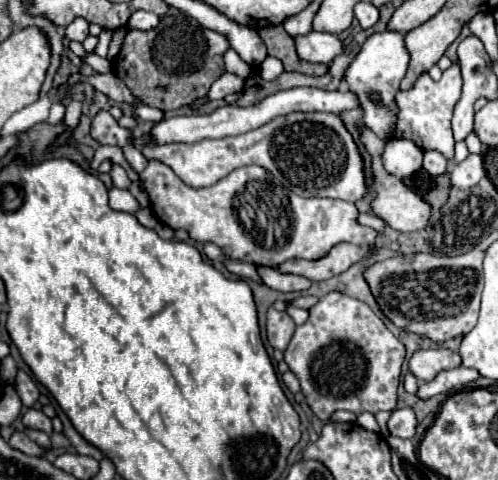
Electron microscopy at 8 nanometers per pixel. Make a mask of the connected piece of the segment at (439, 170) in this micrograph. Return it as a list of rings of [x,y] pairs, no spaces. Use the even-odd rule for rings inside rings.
[[[430,150],[430,152],[424,154],[422,168],[424,168],[430,176],[440,176],[440,174],[444,174],[444,170],[446,170],[446,158],[444,158],[440,152]]]

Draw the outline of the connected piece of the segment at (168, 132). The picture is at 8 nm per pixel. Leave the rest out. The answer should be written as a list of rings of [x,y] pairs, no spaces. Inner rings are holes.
[[[290,88],[282,92],[274,92],[266,98],[262,98],[258,104],[240,108],[236,104],[232,106],[222,106],[214,110],[212,114],[194,114],[194,116],[176,116],[164,122],[158,122],[150,130],[150,138],[154,144],[172,144],[172,142],[198,142],[204,138],[226,138],[226,136],[236,136],[248,130],[254,130],[258,126],[264,126],[266,122],[274,120],[276,116],[286,116],[292,112],[342,112],[356,108],[358,100],[352,92],[328,92],[328,90],[318,90],[318,88]]]

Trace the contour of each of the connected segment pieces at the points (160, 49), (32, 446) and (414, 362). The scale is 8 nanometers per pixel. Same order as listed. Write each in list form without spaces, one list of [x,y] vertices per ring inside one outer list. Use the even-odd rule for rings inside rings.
[[[162,16],[154,30],[128,30],[122,50],[112,62],[112,72],[144,104],[162,112],[176,110],[190,104],[194,98],[208,94],[212,82],[224,74],[222,54],[228,46],[230,44],[222,34],[200,26],[190,16]]]
[[[14,432],[8,440],[8,444],[28,456],[42,456],[46,450],[42,450],[36,442],[32,442],[28,436],[24,436],[24,432]]]
[[[438,348],[438,350],[418,350],[412,354],[408,368],[418,380],[432,380],[438,372],[456,368],[460,364],[458,352],[452,352],[448,348]]]

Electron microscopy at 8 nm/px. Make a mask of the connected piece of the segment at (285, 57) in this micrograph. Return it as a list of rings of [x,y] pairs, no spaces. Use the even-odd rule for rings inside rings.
[[[278,24],[274,28],[260,28],[258,34],[264,40],[264,44],[268,48],[268,54],[278,58],[284,64],[284,70],[310,74],[310,76],[324,76],[328,72],[326,64],[308,64],[308,62],[298,58],[296,48],[294,48],[294,40],[282,28],[282,24]]]

